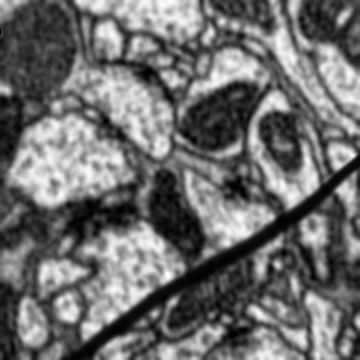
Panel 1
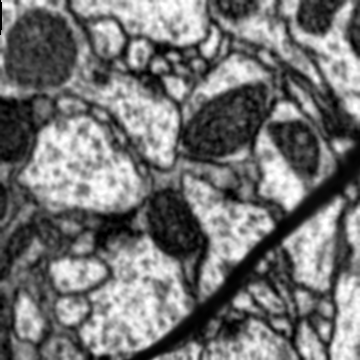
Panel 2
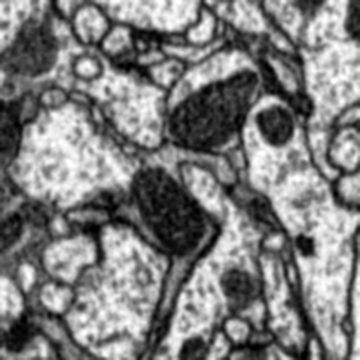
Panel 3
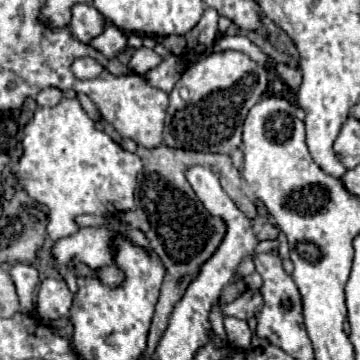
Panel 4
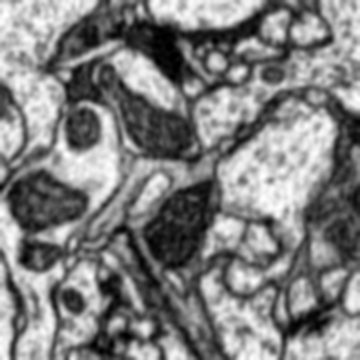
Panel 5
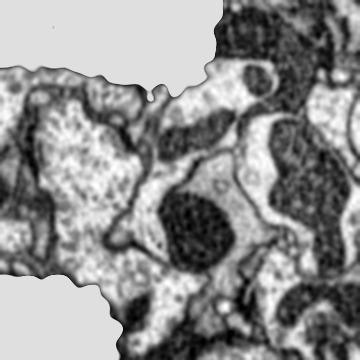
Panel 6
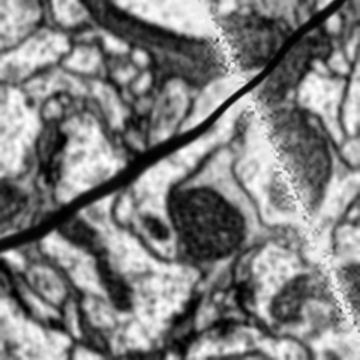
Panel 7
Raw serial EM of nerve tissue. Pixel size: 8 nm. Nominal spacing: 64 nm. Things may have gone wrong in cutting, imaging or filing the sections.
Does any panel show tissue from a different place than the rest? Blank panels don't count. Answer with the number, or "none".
none

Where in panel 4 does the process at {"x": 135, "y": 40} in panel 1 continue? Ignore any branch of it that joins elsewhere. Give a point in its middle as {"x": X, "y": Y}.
{"x": 113, "y": 41}

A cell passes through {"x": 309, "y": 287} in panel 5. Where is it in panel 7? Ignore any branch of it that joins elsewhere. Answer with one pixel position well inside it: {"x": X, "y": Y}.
{"x": 46, "y": 282}

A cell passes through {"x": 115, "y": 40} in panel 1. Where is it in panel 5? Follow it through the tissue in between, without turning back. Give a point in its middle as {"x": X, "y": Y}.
{"x": 271, "y": 29}

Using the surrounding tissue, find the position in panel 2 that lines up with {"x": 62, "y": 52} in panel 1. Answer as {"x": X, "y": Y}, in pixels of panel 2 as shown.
{"x": 67, "y": 51}

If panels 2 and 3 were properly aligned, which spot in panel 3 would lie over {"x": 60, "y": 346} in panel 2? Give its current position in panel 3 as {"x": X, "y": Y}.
{"x": 46, "y": 330}

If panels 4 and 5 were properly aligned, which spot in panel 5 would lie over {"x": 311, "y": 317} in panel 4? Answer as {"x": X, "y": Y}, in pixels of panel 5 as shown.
{"x": 53, "y": 312}

